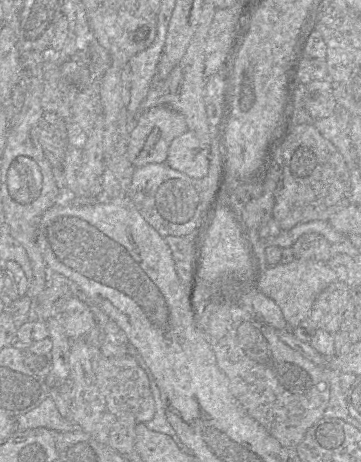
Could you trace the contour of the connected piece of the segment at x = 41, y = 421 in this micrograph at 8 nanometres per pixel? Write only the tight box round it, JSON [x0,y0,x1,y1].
[16,397,80,431]

